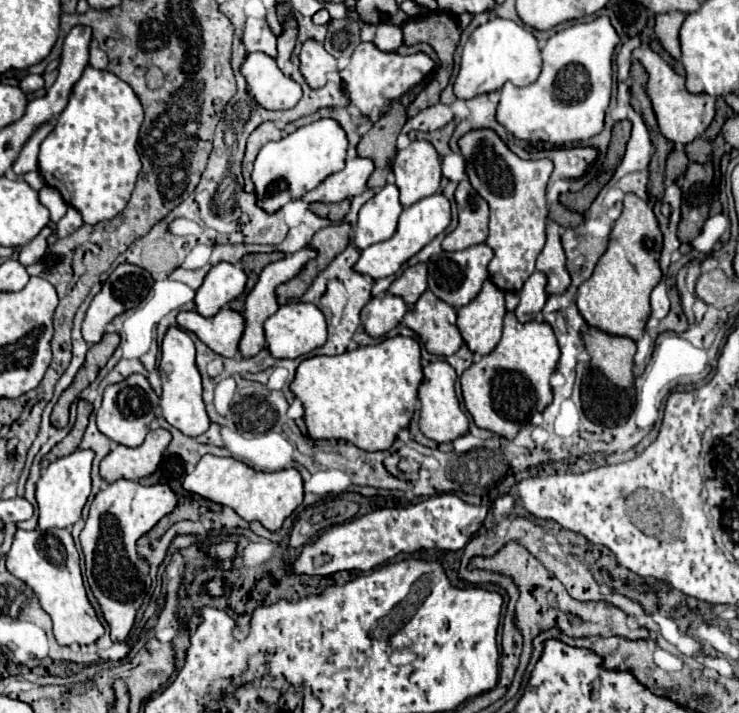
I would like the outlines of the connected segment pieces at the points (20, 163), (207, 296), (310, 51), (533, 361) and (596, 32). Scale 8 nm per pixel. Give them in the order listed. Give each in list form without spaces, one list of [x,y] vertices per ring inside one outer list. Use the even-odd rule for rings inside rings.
[[[44,123],[34,131],[34,135],[28,139],[28,143],[22,147],[18,159],[12,165],[12,171],[16,175],[24,175],[28,171],[38,171],[38,145],[42,139],[52,131],[52,123]]]
[[[232,263],[214,265],[202,287],[196,291],[194,303],[202,317],[214,317],[224,305],[234,301],[246,287],[246,273]]]
[[[306,41],[300,51],[300,73],[304,75],[306,83],[314,89],[324,87],[328,81],[328,75],[338,71],[336,59],[326,53],[322,43]]]
[[[506,313],[502,339],[496,345],[496,349],[492,353],[484,355],[478,363],[472,363],[460,377],[464,403],[474,419],[474,423],[504,439],[514,439],[518,435],[520,427],[526,425],[534,413],[542,413],[552,403],[550,375],[554,373],[558,359],[560,359],[560,349],[558,349],[554,331],[548,323],[536,323],[536,321],[520,323],[514,313]]]
[[[604,15],[590,23],[570,25],[568,29],[556,33],[544,45],[544,51],[542,51],[544,63],[542,63],[540,77],[532,85],[526,85],[526,87],[514,87],[512,83],[506,83],[502,87],[496,121],[516,139],[529,143],[544,141],[552,145],[568,145],[568,143],[588,141],[590,137],[598,135],[604,127],[604,113],[611,99],[612,55],[614,55],[614,47],[618,45],[618,41],[620,39],[614,27],[610,25],[610,19]]]

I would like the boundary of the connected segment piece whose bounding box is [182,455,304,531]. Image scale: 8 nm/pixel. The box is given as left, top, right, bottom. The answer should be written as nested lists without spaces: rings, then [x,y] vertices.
[[[204,455],[198,461],[196,469],[190,475],[186,475],[182,487],[204,499],[234,509],[244,521],[262,523],[268,531],[278,531],[282,523],[294,513],[294,509],[302,505],[302,497],[304,497],[302,477],[296,469],[262,473],[262,471],[254,471],[252,467],[248,467],[238,459],[216,457],[216,455]]]

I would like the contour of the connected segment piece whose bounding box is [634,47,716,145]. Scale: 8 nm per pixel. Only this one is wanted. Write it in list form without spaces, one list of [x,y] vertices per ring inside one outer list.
[[[638,47],[638,49],[634,49],[634,57],[644,65],[646,73],[648,73],[646,93],[648,93],[648,97],[652,101],[660,133],[668,141],[682,143],[682,145],[694,141],[696,137],[702,137],[704,131],[706,131],[706,127],[714,119],[714,103],[716,103],[716,99],[710,97],[710,95],[706,95],[706,93],[702,93],[702,95],[688,93],[686,85],[684,85],[684,77],[676,75],[674,69],[664,59],[660,59],[650,47]]]

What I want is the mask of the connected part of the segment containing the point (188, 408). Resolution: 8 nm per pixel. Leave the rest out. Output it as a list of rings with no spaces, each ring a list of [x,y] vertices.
[[[168,327],[162,341],[162,359],[158,365],[158,375],[162,379],[160,407],[162,407],[162,417],[188,437],[202,435],[210,425],[202,401],[202,381],[194,357],[196,357],[196,349],[188,333],[182,331],[180,327]]]

